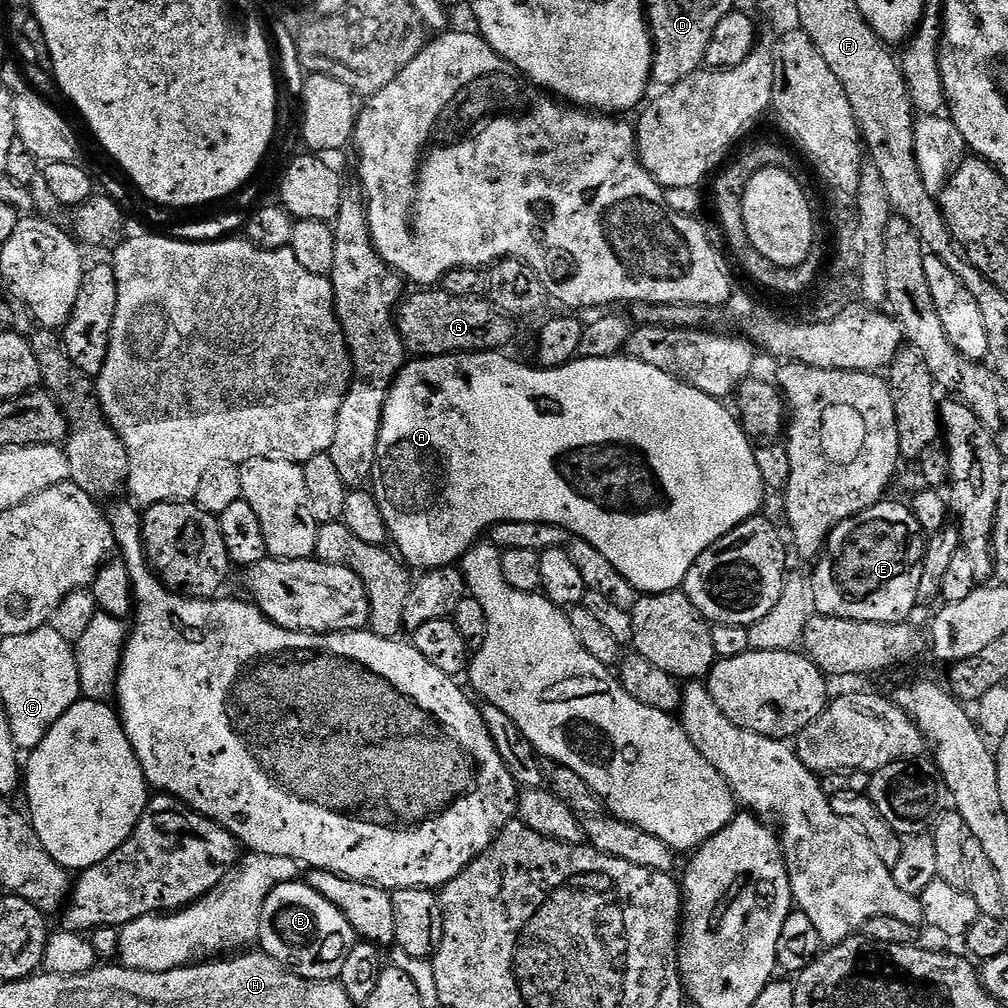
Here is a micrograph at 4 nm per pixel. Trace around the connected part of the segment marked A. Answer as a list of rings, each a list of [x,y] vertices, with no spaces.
[[[489,350],[487,352],[453,354],[451,356],[416,358],[411,362],[405,363],[404,367],[401,368],[398,375],[396,375],[396,381],[393,382],[392,388],[388,391],[388,397],[386,398],[384,409],[382,410],[378,446],[376,447],[376,464],[372,467],[370,477],[370,491],[372,495],[376,497],[378,510],[381,511],[381,520],[385,523],[385,529],[388,531],[387,539],[391,541],[392,544],[393,542],[396,543],[397,549],[395,548],[395,551],[398,553],[399,559],[403,561],[409,569],[427,570],[455,565],[457,561],[463,557],[464,553],[483,537],[480,535],[482,535],[484,531],[485,535],[489,530],[495,528],[497,524],[542,522],[543,524],[553,524],[559,528],[565,528],[573,537],[590,542],[590,546],[597,548],[597,550],[612,563],[614,570],[618,570],[618,574],[622,574],[622,578],[626,578],[626,582],[632,584],[637,593],[655,594],[658,592],[675,592],[683,585],[686,574],[690,570],[690,566],[694,566],[694,562],[698,558],[698,554],[702,554],[702,550],[706,550],[711,544],[718,542],[718,538],[722,538],[730,530],[734,530],[743,520],[751,520],[753,516],[761,511],[760,503],[764,500],[766,487],[756,466],[754,448],[748,445],[748,443],[750,443],[749,437],[746,435],[744,429],[740,427],[737,417],[733,415],[733,413],[731,416],[731,414],[723,408],[724,404],[721,403],[719,399],[699,392],[698,389],[694,389],[690,385],[676,380],[670,374],[655,369],[654,366],[647,365],[646,362],[629,359],[628,356],[624,354],[607,356],[606,358],[575,358],[567,364],[562,365],[560,368],[543,368],[539,366],[527,368],[526,365],[519,364],[518,361],[511,360],[508,356],[500,355],[504,354],[496,350]]]

